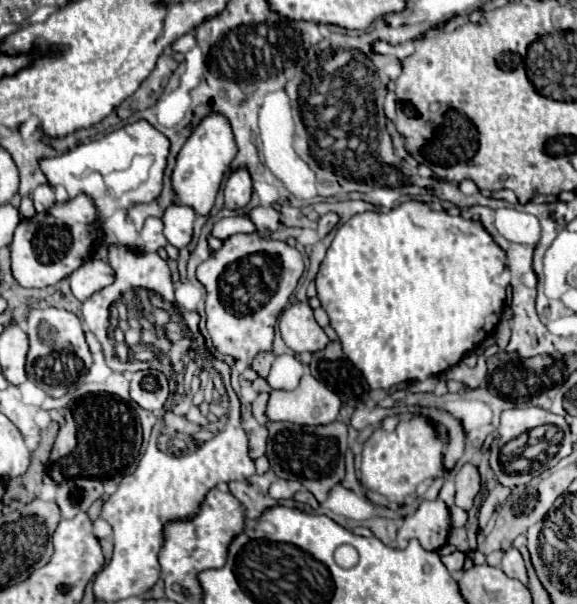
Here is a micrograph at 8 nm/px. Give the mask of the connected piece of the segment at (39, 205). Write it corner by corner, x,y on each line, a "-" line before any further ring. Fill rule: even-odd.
39,185
39,187
31,193
31,199
33,199
35,209
41,213
41,211
47,211
47,209
55,203
55,193
51,191
49,185

